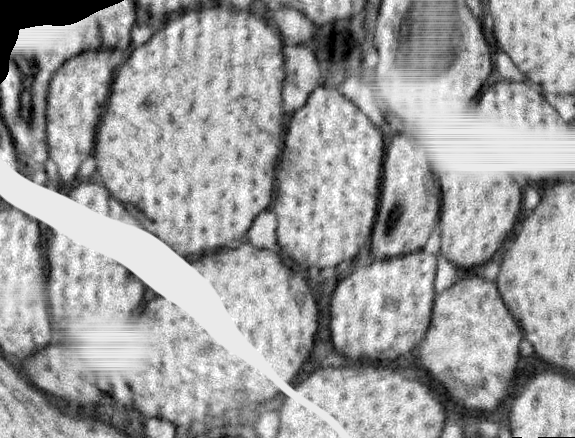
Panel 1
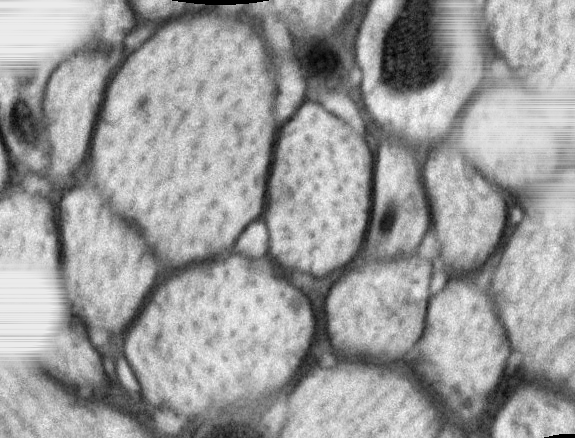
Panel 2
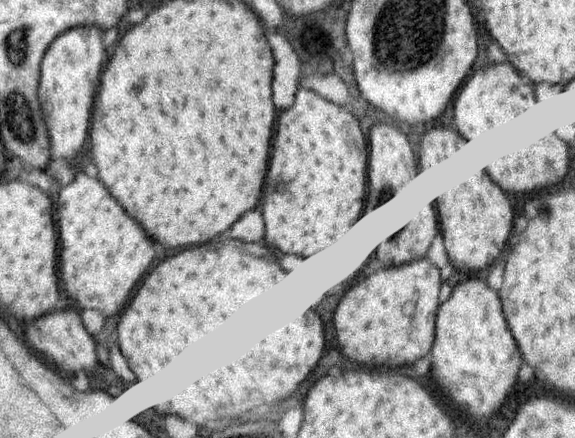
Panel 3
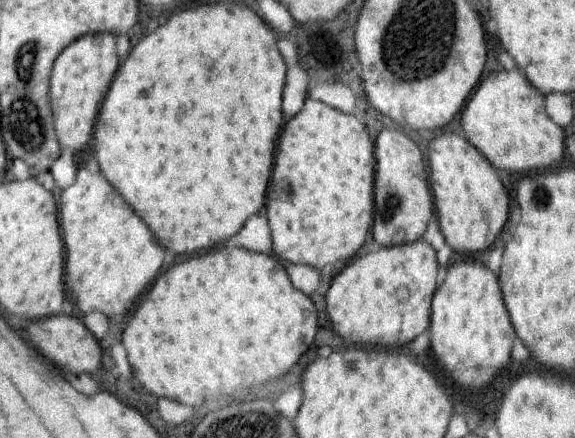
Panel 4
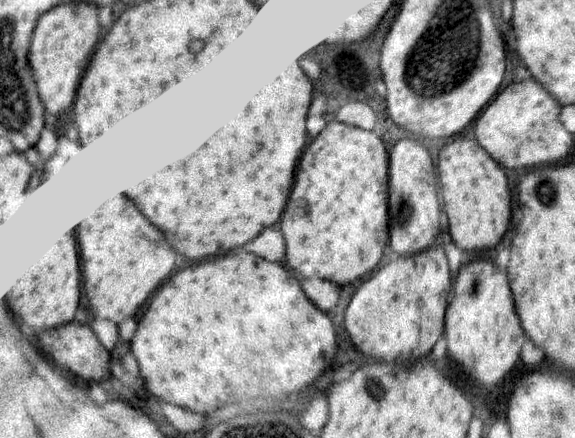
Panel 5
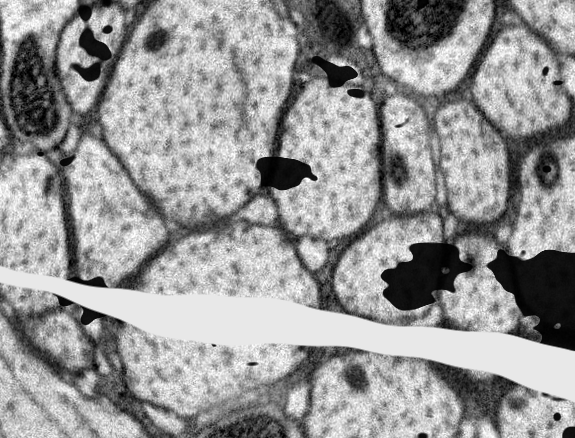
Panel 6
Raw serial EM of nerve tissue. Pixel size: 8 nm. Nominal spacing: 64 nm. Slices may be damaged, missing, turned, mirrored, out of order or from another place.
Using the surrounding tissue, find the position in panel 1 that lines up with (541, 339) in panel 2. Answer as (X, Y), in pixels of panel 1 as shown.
(556, 322)

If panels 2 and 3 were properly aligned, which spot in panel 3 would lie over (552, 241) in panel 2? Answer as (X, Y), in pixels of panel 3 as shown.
(556, 249)

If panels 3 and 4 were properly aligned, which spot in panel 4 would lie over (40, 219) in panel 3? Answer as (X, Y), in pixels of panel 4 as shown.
(43, 225)

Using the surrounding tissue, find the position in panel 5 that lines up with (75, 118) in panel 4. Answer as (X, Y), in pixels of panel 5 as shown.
(55, 95)

